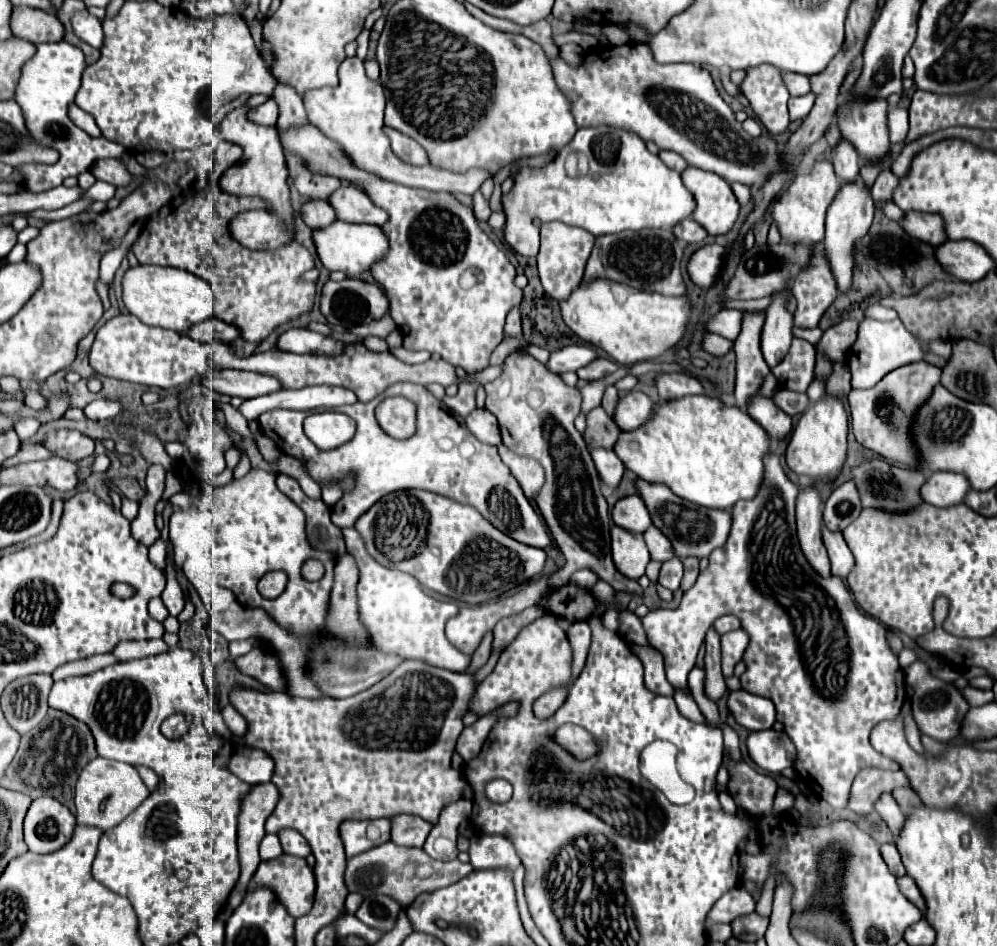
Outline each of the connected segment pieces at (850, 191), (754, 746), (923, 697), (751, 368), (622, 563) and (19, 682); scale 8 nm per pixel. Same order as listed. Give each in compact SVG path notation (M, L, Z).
M843 184L843 188L839 190L839 194L835 196L833 204L827 210L827 234L825 234L825 258L829 262L829 268L837 280L837 290L839 294L847 294L851 290L853 284L853 268L855 268L855 260L853 260L853 250L857 240L863 238L863 234L867 234L867 230L871 228L873 222L873 212L875 212L875 204L871 200L871 192L861 184Z
M773 728L751 732L747 738L747 750L753 762L771 774L779 774L785 768L791 768L797 758L793 740L785 732Z
M919 660L913 662L909 668L905 668L905 678L907 678L907 684L913 688L913 698L911 698L913 700L913 716L915 716L919 730L941 742L961 738L961 722L969 710L969 702L961 694L961 690L951 682L935 678L929 672L929 668Z
M747 312L743 320L743 332L735 340L737 354L737 380L735 380L735 400L741 410L745 410L747 400L759 392L763 378L769 374L769 366L763 360L759 348L759 336L763 328L763 314Z
M621 526L611 527L611 548L613 548L613 562L621 574L627 578L641 578L649 564L649 550L641 534L633 534Z
M29 674L13 680L1 696L1 706L7 722L19 732L27 734L47 714L47 694L53 686L51 674Z

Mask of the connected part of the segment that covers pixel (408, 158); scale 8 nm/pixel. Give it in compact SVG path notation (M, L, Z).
M385 126L385 134L389 136L391 148L393 148L393 152L395 152L397 158L401 158L403 162L415 164L415 166L425 166L425 164L429 164L427 152L425 152L423 146L419 146L413 138L407 138L405 134L399 134L397 130L391 130L391 128L387 128L387 126Z

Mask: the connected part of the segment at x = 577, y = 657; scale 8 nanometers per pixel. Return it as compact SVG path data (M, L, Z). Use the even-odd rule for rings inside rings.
M575 622L567 631L567 638L573 648L571 678L577 678L583 669L591 644L592 631L588 622Z

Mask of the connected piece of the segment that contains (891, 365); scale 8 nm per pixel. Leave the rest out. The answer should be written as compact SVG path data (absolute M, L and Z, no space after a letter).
M863 318L859 324L859 336L855 340L855 344L849 350L847 362L851 366L851 386L853 388L871 388L875 386L885 374L889 374L891 370L905 366L905 364L913 364L925 358L925 354L937 354L941 358L949 358L951 356L951 342L949 340L931 340L927 344L923 344L915 334L911 334L903 322L891 320L891 322L881 322L875 318Z

